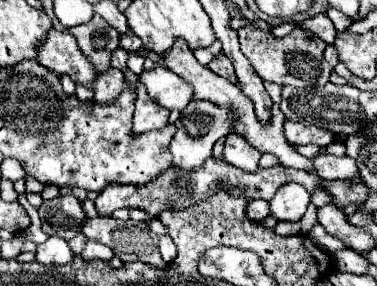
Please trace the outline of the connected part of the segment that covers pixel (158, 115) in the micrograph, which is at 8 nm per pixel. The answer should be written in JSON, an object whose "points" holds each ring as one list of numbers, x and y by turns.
{"points":[[138,83,138,99,136,99,136,111,134,111,134,119,132,119,132,135,142,135,148,131,156,131,162,129,164,125,168,125,168,115,170,111,160,107,158,103,154,103,148,95,146,95,146,87,142,83]]}

